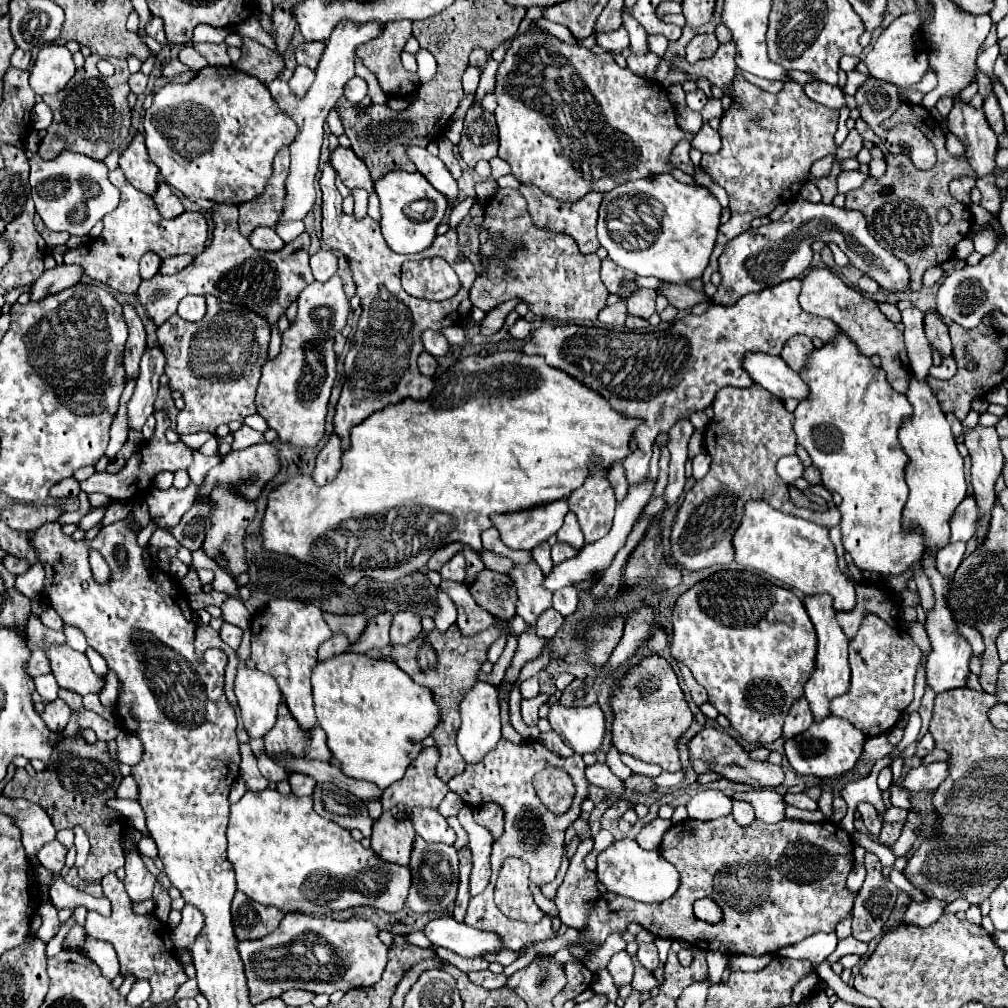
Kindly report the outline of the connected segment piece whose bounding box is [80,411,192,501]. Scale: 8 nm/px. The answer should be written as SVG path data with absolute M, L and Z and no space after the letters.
M156 411L156 431L150 439L146 439L146 443L138 449L136 455L132 455L126 465L124 471L112 475L112 473L94 473L92 477L80 481L80 489L86 493L104 493L108 495L112 501L136 501L136 499L144 499L144 495L148 495L148 489L154 485L154 477L160 471L178 471L178 469L188 469L192 463L192 451L186 451L184 443L168 443L164 437L164 431L170 427L170 419L166 411Z

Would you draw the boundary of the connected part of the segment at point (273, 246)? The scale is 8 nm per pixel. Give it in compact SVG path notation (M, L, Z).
M262 227L262 229L256 229L252 235L250 235L250 243L252 247L260 249L260 251L280 251L284 247L284 241L276 235L274 229L270 227Z

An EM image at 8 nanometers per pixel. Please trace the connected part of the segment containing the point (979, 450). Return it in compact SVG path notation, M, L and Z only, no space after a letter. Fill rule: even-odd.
M976 425L966 431L964 445L972 459L972 485L974 499L982 511L982 521L976 531L976 541L984 541L990 525L990 511L994 507L994 483L1002 473L1004 455L1000 451L998 433L994 427Z

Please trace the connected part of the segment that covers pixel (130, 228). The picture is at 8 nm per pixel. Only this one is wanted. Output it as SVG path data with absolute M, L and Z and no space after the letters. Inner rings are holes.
M116 169L108 175L112 185L120 189L120 203L118 207L104 217L104 229L100 239L68 249L64 253L64 263L68 265L80 265L84 269L84 275L108 285L114 291L120 293L136 293L136 287L140 285L140 275L138 275L138 261L144 253L152 251L158 253L158 257L174 257L182 253L192 253L198 255L206 249L206 239L208 239L208 223L202 213L198 211L184 211L182 215L174 219L164 219L154 207L154 201L150 195L134 189L122 169Z

